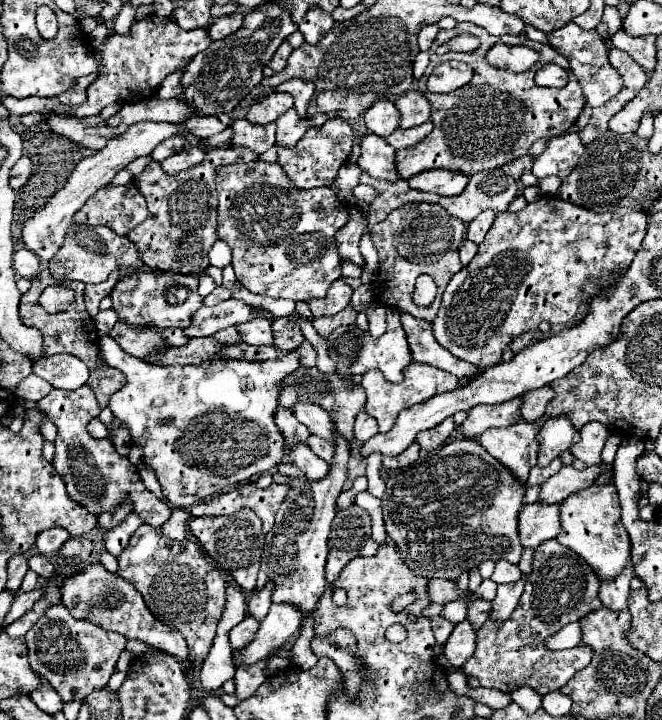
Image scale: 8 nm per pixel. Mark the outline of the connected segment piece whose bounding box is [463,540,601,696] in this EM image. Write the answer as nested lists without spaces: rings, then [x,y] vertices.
[[[557,540],[543,542],[533,556],[533,570],[527,578],[525,592],[507,620],[487,620],[477,630],[477,650],[469,662],[463,664],[465,676],[479,678],[481,686],[501,692],[513,692],[521,686],[533,688],[537,694],[559,690],[569,678],[583,670],[593,656],[589,646],[577,646],[571,650],[549,650],[545,640],[569,622],[581,620],[587,612],[601,608],[599,578],[567,546]]]

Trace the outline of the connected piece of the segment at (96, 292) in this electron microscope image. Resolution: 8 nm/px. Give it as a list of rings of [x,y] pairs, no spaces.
[[[109,276],[101,284],[87,284],[87,288],[85,288],[85,306],[87,306],[87,312],[91,316],[95,316],[99,312],[101,298],[107,296],[107,294],[111,294],[113,286],[117,284],[117,280],[119,280],[119,276]]]

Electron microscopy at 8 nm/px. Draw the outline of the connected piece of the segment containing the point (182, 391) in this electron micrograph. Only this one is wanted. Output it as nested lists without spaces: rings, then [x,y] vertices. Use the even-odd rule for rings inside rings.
[[[101,336],[99,348],[101,348],[103,362],[105,362],[107,366],[111,366],[111,368],[117,368],[117,370],[123,372],[125,378],[127,378],[125,386],[123,386],[121,390],[117,390],[117,392],[111,396],[111,400],[109,400],[109,410],[111,410],[113,416],[129,430],[131,442],[133,442],[133,444],[139,444],[139,448],[143,450],[143,462],[145,462],[149,468],[155,470],[157,480],[159,480],[159,484],[161,484],[161,488],[163,488],[163,494],[165,494],[165,498],[173,504],[173,508],[193,506],[195,502],[209,500],[209,498],[213,498],[215,494],[229,492],[229,490],[233,490],[241,480],[247,480],[247,478],[251,478],[251,476],[255,476],[255,474],[259,474],[259,472],[269,472],[269,470],[275,472],[275,468],[277,468],[279,462],[291,462],[291,464],[295,464],[297,468],[301,468],[301,470],[305,472],[305,476],[307,476],[309,480],[321,480],[321,478],[325,478],[325,476],[329,474],[329,464],[327,464],[325,460],[321,460],[319,456],[315,456],[307,444],[295,446],[295,448],[285,456],[285,444],[283,444],[283,440],[281,440],[281,432],[277,432],[277,426],[273,424],[273,416],[275,416],[275,410],[277,410],[277,396],[279,396],[277,384],[279,384],[287,374],[291,374],[293,370],[299,368],[299,354],[297,354],[295,350],[289,352],[285,358],[267,360],[267,362],[215,360],[215,362],[211,362],[211,364],[209,364],[209,362],[203,362],[201,366],[155,366],[155,364],[151,364],[151,362],[137,360],[135,356],[129,356],[111,336]]]

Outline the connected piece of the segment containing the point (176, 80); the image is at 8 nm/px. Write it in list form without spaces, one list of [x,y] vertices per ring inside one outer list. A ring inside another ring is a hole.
[[[177,68],[177,72],[171,72],[163,82],[161,86],[157,88],[155,96],[159,100],[167,100],[167,98],[173,98],[173,96],[181,96],[181,76],[183,76],[185,68]]]

